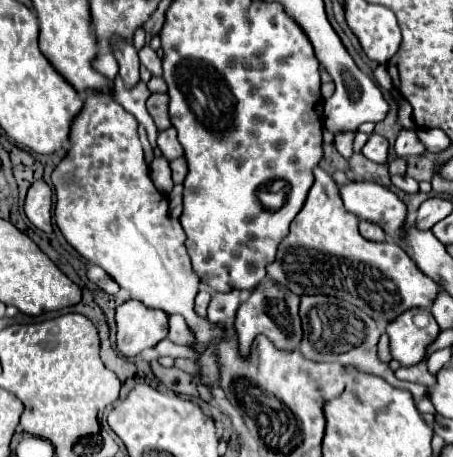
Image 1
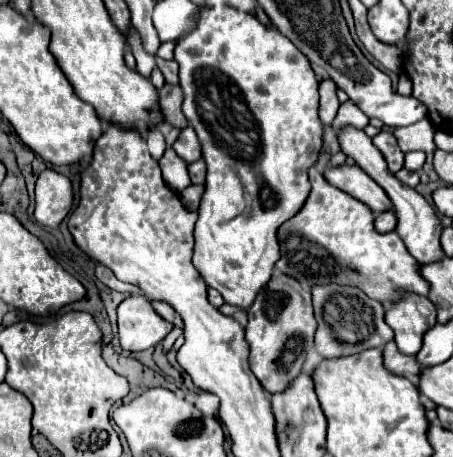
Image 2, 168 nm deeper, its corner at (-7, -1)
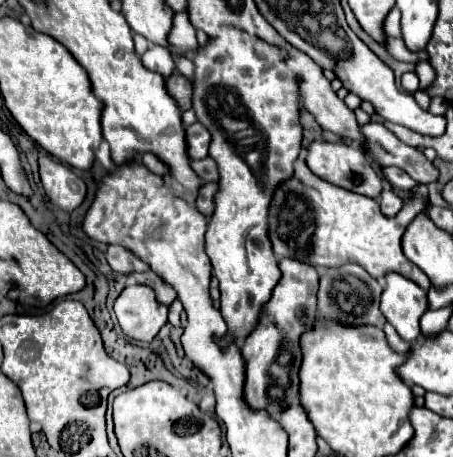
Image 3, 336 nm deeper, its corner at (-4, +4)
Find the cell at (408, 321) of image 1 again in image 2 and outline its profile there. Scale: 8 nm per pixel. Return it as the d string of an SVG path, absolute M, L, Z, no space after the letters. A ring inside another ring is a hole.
M406 294L386 310L386 324L394 330L398 350L406 356L418 354L422 336L436 324L436 306L418 294Z

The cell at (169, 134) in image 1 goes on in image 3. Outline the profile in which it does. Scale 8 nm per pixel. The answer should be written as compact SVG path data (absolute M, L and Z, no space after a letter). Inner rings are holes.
M193 123L187 129L187 143L189 143L189 157L191 159L205 159L209 155L209 131L201 123Z

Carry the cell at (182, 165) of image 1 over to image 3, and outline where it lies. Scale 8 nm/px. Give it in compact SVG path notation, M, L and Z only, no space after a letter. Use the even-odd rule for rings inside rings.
M205 157L201 161L193 161L191 167L203 181L219 181L217 163L213 163L213 157Z

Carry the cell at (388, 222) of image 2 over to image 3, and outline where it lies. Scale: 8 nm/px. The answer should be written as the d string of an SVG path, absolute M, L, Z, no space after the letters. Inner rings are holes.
M383 189L381 197L379 197L379 205L381 205L383 215L393 217L403 207L403 201L401 201L401 197L397 197L397 193L389 193L389 189Z

